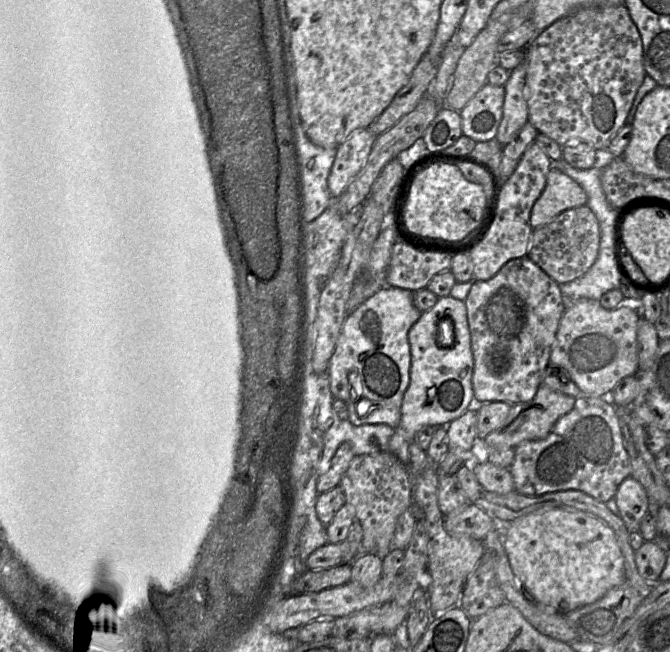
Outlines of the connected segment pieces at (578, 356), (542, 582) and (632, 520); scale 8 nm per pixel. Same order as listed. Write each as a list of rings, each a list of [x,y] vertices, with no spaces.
[[[587,298],[580,299],[571,306],[567,307],[564,314],[562,315],[556,333],[555,342],[550,354],[550,363],[558,365],[564,368],[568,372],[571,379],[574,381],[574,383],[581,391],[581,395],[588,395],[590,397],[599,397],[599,398],[609,398],[613,389],[621,379],[627,376],[636,376],[636,374],[639,372],[638,354],[637,354],[637,331],[638,331],[639,321],[640,321],[639,312],[636,312],[627,306],[620,305],[615,309],[607,310],[600,305],[599,300],[592,300]]]
[[[575,508],[535,510],[507,523],[502,538],[513,574],[527,596],[560,614],[596,602],[624,581],[624,557],[613,529]]]
[[[629,476],[619,485],[614,497],[616,512],[630,532],[639,532],[642,518],[651,510],[651,502],[643,486]]]

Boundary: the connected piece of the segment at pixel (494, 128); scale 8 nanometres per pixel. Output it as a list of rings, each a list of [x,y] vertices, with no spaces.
[[[484,85],[461,110],[462,132],[476,142],[496,139],[503,118],[504,86]]]

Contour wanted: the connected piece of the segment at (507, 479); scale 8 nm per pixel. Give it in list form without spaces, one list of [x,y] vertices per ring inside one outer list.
[[[471,460],[470,464],[476,479],[487,491],[505,495],[515,489],[509,468],[496,467],[487,461]]]

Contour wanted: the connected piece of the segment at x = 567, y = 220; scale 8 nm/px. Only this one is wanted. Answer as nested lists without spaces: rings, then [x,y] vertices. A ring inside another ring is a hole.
[[[587,206],[568,209],[549,223],[533,230],[527,257],[558,284],[571,282],[588,272],[598,257],[600,226]]]

